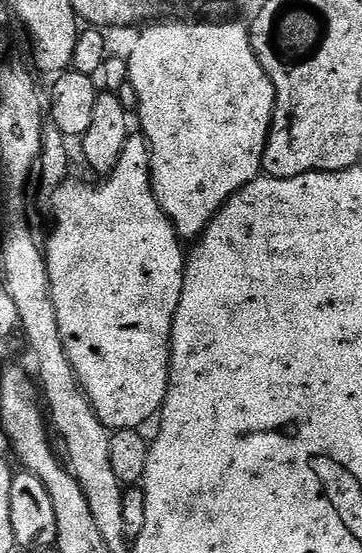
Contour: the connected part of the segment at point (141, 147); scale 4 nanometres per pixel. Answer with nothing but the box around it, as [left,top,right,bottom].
[46,135,186,431]

